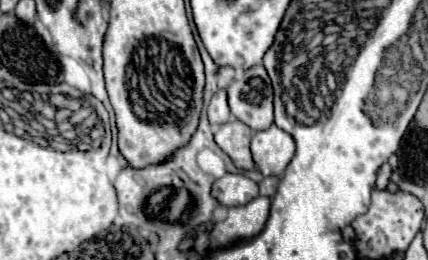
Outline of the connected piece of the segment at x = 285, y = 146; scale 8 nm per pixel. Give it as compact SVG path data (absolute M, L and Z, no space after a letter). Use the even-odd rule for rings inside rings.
M274 124L268 130L256 132L252 136L252 156L258 170L264 176L282 176L294 156L294 146L292 136Z

